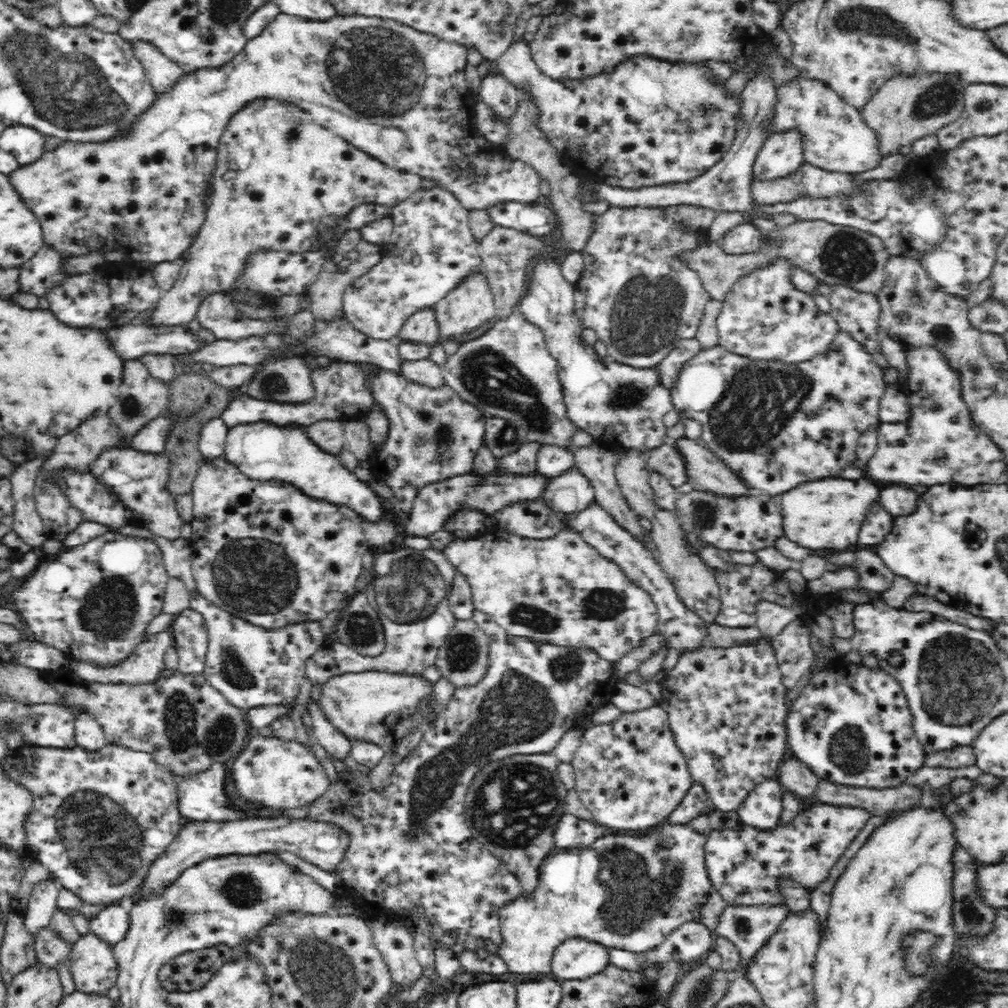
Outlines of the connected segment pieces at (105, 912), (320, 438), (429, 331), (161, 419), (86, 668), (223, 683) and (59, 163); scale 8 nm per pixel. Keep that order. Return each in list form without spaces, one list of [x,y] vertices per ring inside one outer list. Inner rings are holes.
[[[108,905],[89,918],[89,932],[100,940],[114,944],[126,934],[126,916],[126,905]]]
[[[322,419],[306,427],[310,439],[323,451],[339,455],[345,448],[344,422],[338,419]]]
[[[422,309],[413,312],[398,329],[393,341],[412,344],[436,345],[442,338],[439,336],[438,322],[433,309]]]
[[[160,415],[145,424],[136,434],[126,438],[126,446],[138,452],[164,453],[168,428],[167,417]]]
[[[170,630],[152,632],[146,641],[146,644],[142,644],[142,648],[135,650],[134,654],[130,656],[128,660],[121,662],[118,666],[98,668],[82,661],[70,661],[68,666],[71,667],[71,670],[74,671],[76,675],[93,683],[134,685],[156,684],[158,680],[169,673],[164,658],[166,651],[174,645],[175,641]]]
[[[197,591],[191,592],[190,608],[203,616],[206,626],[207,651],[203,675],[210,686],[221,692],[232,706],[244,712],[248,709],[272,705],[290,707],[294,703],[303,677],[305,677],[307,660],[326,644],[327,636],[322,630],[320,621],[266,629],[226,612],[218,605],[206,600]]]
[[[280,12],[277,16],[274,16],[274,20],[271,20],[270,24],[266,24],[266,28],[258,36],[248,39],[246,45],[242,48],[242,52],[230,60],[229,63],[216,70],[204,68],[193,74],[185,75],[170,93],[158,94],[154,106],[141,114],[136,126],[131,127],[129,132],[124,132],[117,139],[110,140],[109,143],[78,143],[74,146],[72,142],[66,142],[66,144],[58,146],[56,150],[45,152],[37,162],[20,166],[18,170],[10,172],[8,180],[24,206],[32,211],[32,214],[40,223],[43,230],[43,240],[46,243],[52,243],[54,247],[64,251],[68,256],[79,256],[90,252],[104,254],[112,250],[121,250],[122,254],[128,256],[131,263],[136,264],[136,266],[151,265],[162,261],[179,262],[184,249],[190,247],[192,240],[194,240],[191,236],[196,236],[195,232],[199,230],[205,219],[206,208],[209,206],[209,199],[205,198],[207,195],[205,190],[207,184],[212,180],[221,132],[224,130],[226,123],[229,122],[230,117],[239,108],[242,108],[242,105],[245,105],[253,98],[268,97],[295,104],[298,108],[309,112],[316,123],[351,142],[355,148],[368,152],[382,163],[386,163],[398,170],[418,173],[424,179],[434,180],[434,182],[438,183],[438,186],[452,191],[468,210],[485,210],[487,206],[508,201],[534,203],[541,195],[539,189],[541,178],[536,169],[524,162],[507,159],[502,154],[500,146],[486,140],[475,128],[476,111],[472,106],[470,90],[465,86],[464,68],[466,68],[466,61],[466,47],[438,39],[426,32],[419,32],[417,29],[391,19],[339,15],[327,22],[319,22]]]

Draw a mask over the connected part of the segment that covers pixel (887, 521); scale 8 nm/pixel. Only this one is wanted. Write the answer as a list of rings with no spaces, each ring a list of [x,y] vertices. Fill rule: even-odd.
[[[872,502],[859,527],[858,543],[870,546],[882,542],[890,534],[894,518],[878,502]]]

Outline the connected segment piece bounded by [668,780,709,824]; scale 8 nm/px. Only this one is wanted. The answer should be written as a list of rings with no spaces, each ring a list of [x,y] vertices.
[[[692,780],[681,801],[670,813],[669,823],[688,824],[695,816],[707,812],[708,802],[706,787],[696,780]]]

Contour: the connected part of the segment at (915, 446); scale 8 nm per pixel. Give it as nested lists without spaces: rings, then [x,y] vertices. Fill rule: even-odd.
[[[912,348],[907,353],[910,376],[906,393],[912,416],[905,424],[879,424],[877,449],[870,457],[867,473],[880,482],[910,484],[908,487],[916,484],[928,487],[950,481],[964,486],[1006,483],[1002,453],[991,438],[984,438],[962,401],[959,374],[951,372],[945,356],[935,348]]]

